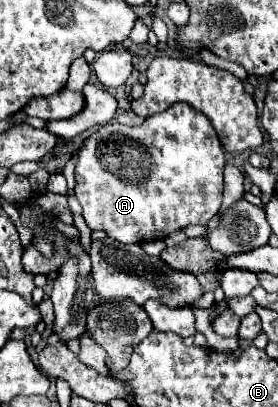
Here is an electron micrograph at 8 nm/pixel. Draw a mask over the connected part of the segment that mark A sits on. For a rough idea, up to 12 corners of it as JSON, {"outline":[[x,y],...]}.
{"outline":[[187,102],[95,128],[73,192],[119,242],[205,226],[227,158]]}

